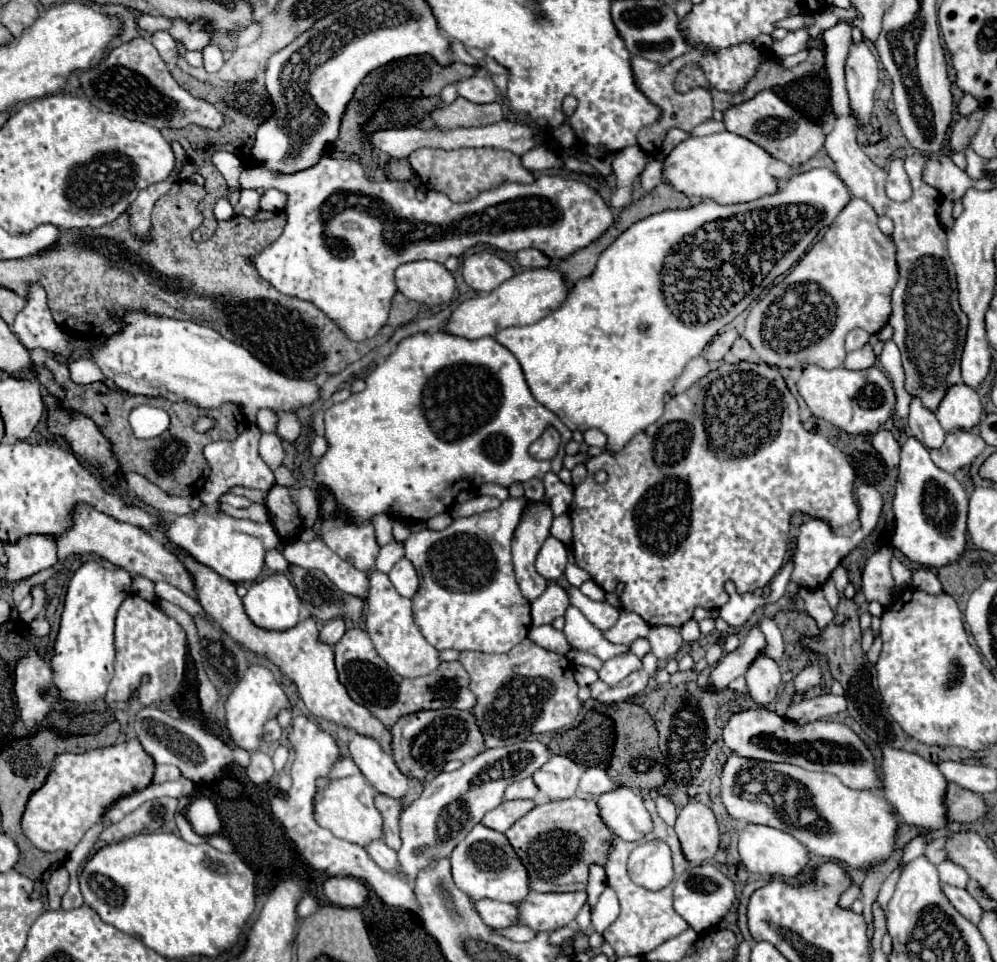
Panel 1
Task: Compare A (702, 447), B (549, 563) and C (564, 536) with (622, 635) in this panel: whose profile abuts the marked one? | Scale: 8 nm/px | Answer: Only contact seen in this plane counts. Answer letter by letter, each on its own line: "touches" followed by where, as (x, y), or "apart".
A: touches (638, 615)
B: apart
C: apart

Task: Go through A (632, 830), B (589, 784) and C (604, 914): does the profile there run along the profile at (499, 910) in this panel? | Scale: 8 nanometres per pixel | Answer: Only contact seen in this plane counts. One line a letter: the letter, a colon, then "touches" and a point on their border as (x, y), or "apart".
A: apart
B: apart
C: apart

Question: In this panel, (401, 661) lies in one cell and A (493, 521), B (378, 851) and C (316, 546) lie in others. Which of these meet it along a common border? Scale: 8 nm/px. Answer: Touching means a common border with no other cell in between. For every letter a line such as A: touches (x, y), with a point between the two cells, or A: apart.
A: touches (419, 629)
B: apart
C: touches (368, 588)

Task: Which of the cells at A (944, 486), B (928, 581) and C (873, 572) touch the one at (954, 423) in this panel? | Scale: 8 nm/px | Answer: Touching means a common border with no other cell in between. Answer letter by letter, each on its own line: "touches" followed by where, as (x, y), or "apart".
A: apart
B: apart
C: apart

